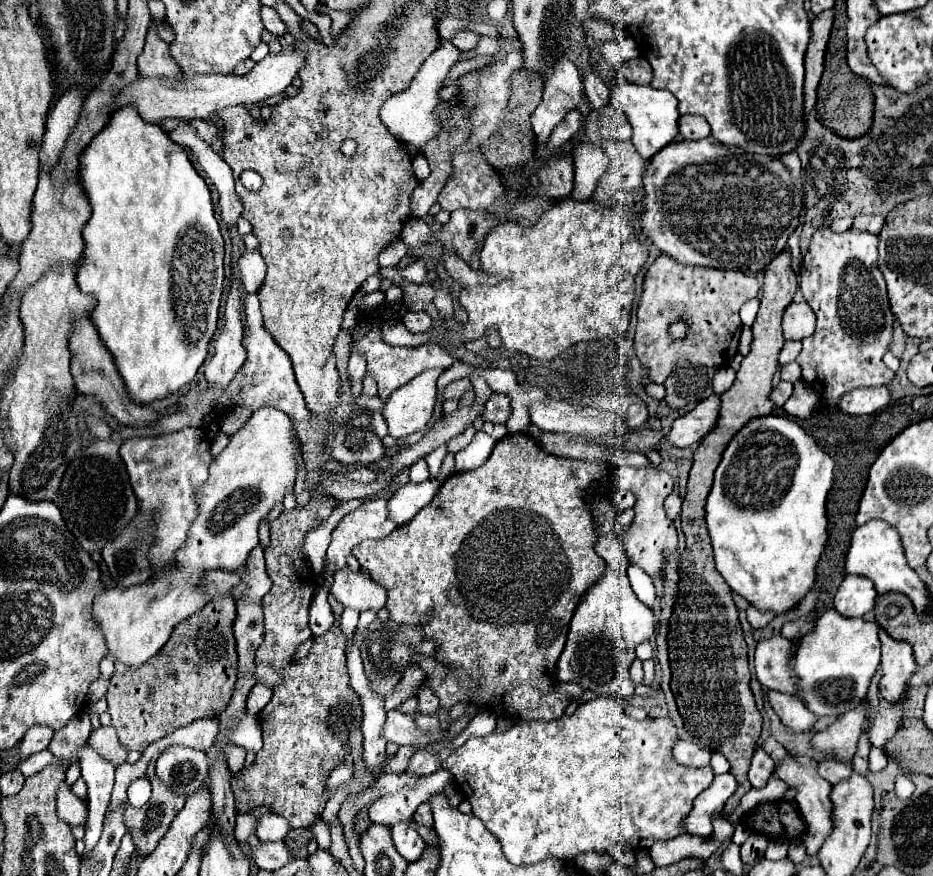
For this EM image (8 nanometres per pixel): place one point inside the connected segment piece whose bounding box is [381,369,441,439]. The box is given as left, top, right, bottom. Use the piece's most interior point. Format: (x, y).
(409, 409)

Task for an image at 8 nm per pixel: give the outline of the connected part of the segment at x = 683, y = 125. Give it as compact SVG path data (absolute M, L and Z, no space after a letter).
M683 115L679 117L679 135L687 141L699 141L711 135L709 123L697 115Z

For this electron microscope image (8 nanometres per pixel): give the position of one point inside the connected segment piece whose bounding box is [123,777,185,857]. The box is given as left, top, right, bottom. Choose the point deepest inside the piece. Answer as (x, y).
(148, 825)

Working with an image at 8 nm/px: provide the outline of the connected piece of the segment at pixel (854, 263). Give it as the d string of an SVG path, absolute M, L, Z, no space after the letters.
M829 227L819 229L809 245L807 255L801 261L801 291L805 301L813 307L813 313L817 315L817 327L811 337L803 341L803 349L797 355L797 363L801 365L801 379L805 385L809 385L817 397L817 409L837 409L837 403L841 403L841 395L869 385L887 385L895 377L895 371L891 371L883 363L883 355L891 349L893 343L893 325L895 315L889 305L887 297L887 285L883 279L883 273L877 265L877 243L879 237L873 233L861 233L861 231L845 231L845 233L831 233Z

